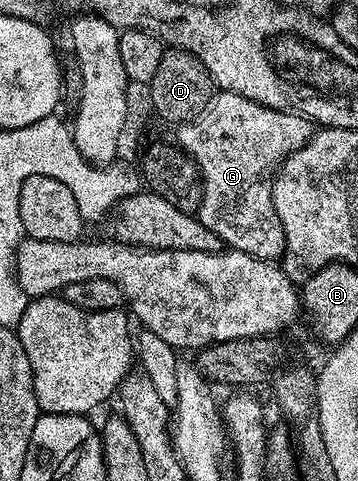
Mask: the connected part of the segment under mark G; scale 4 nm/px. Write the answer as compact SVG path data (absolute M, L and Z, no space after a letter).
M219 90L212 95L207 104L207 111L190 124L178 125L177 132L178 147L188 156L192 156L200 174L203 175L203 201L197 213L199 221L209 226L213 234L222 238L228 249L244 252L258 260L278 261L287 247L285 230L281 226L281 218L277 216L271 197L271 179L283 161L311 141L312 121L297 112L266 108L241 94Z

